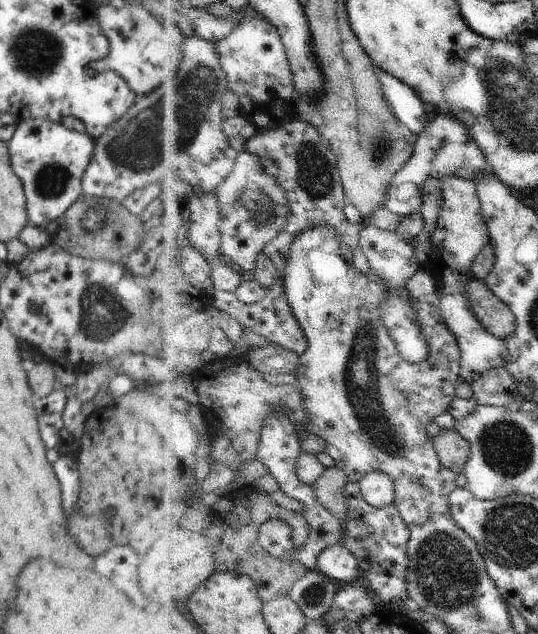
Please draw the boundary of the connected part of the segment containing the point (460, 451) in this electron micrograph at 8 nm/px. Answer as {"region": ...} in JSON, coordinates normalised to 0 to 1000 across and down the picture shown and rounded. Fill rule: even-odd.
{"region":[[[848,674],[844,678],[822,678],[809,691],[810,703],[822,724],[823,735],[861,748],[877,721],[877,697],[861,691]]]}

